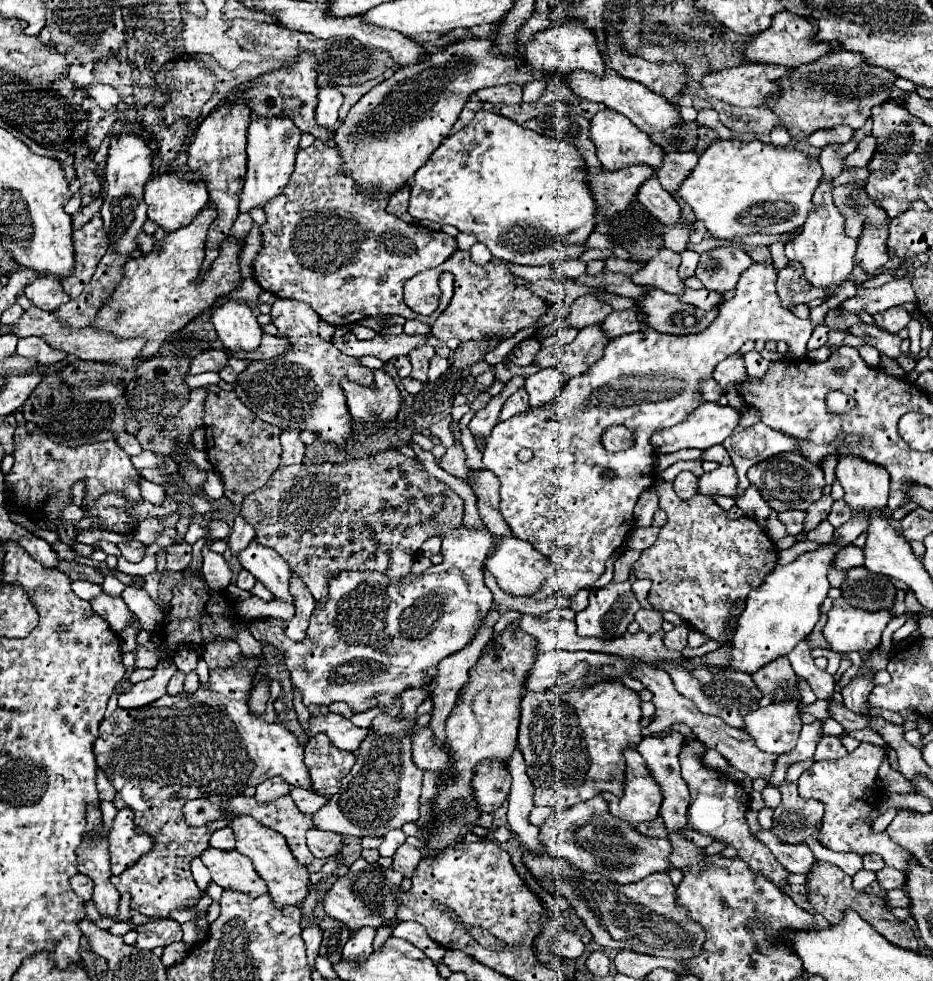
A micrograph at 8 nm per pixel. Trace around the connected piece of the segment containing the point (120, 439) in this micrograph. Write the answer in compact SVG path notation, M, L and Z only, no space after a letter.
M121 433L121 435L117 435L115 437L115 441L121 445L121 449L125 451L125 453L129 453L129 455L139 455L143 449L141 449L141 445L139 445L139 441L137 441L137 437L135 435L131 435L131 433Z

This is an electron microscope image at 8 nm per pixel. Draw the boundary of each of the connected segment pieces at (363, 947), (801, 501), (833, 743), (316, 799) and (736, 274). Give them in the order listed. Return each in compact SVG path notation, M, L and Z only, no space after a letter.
M359 929L355 935L351 935L351 939L347 941L345 949L343 949L343 959L347 961L363 961L367 957L371 957L373 953L373 937L375 937L375 929Z
M795 451L779 453L775 457L769 457L767 461L761 461L759 465L753 465L747 477L759 489L759 493L769 503L769 507L775 511L807 509L813 501L821 497L821 491L825 487L823 469L819 465L811 465L811 461L807 461L803 455Z
M825 735L823 741L819 741L817 745L817 753L815 759L839 759L847 753L847 749L843 747L843 743L839 741L839 737L833 735Z
M293 787L289 793L291 793L291 797L293 797L293 801L295 801L297 809L299 809L301 813L307 813L307 815L315 813L317 809L321 809L321 807L327 803L327 797L323 797L323 795L315 793L313 789Z
M717 247L701 255L695 277L705 289L729 291L735 289L743 269L747 269L753 259L737 247Z

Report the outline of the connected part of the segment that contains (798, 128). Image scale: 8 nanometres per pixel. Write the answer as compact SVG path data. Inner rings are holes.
M851 51L829 53L819 57L819 61L791 69L791 77L783 81L783 93L779 93L779 97L769 97L763 105L779 117L793 139L805 139L817 129L827 131L837 125L861 129L869 119L871 107L887 101L895 87L893 81L895 73L865 65L865 61Z

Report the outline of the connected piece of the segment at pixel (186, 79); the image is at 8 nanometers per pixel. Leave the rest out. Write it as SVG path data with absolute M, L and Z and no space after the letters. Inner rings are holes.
M187 55L169 61L157 73L157 83L163 91L171 85L171 101L163 107L165 123L173 123L181 117L199 119L203 105L211 99L215 87L215 75L205 71L205 67Z

